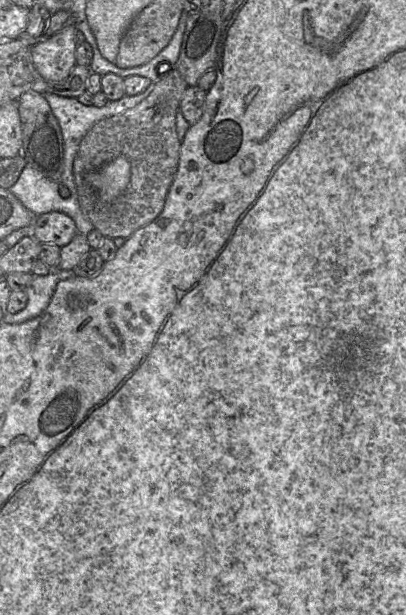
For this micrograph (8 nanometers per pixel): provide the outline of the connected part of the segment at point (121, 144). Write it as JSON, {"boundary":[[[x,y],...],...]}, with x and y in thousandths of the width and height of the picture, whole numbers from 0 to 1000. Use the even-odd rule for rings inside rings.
{"boundary":[[[424,111],[382,137],[372,151],[345,167],[296,185],[259,190],[236,198],[202,224],[180,267],[182,294],[192,327],[204,350],[256,385],[320,385],[335,374],[374,361],[399,343],[416,306],[429,293],[438,267],[446,229],[436,220],[433,190],[463,137],[433,111]],[[308,255],[323,272],[313,306],[281,325],[251,327],[219,298],[219,281],[244,275],[283,257]]]}

